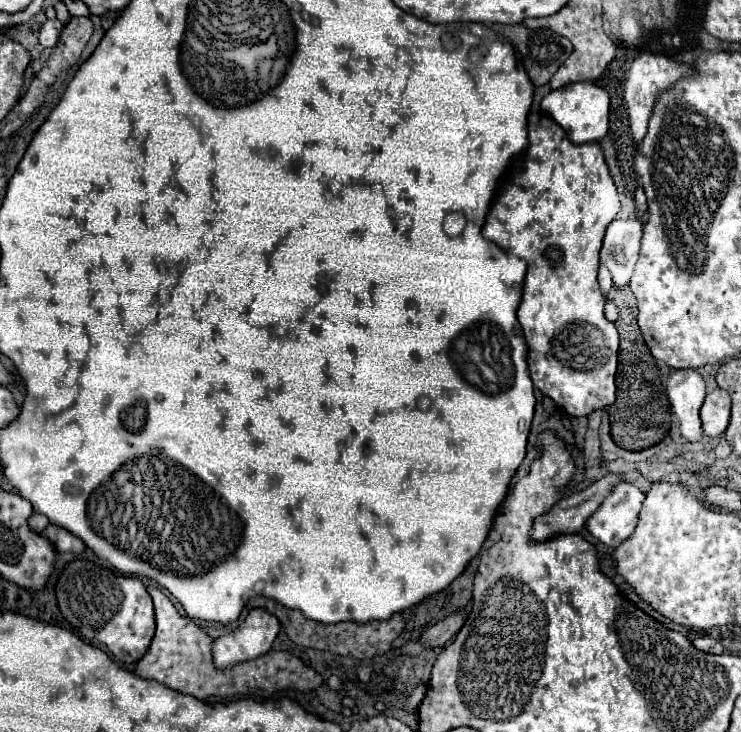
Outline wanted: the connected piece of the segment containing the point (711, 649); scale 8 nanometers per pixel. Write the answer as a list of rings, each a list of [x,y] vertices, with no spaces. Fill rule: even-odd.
[[[696,637],[696,639],[692,639],[692,645],[700,651],[706,651],[706,653],[722,653],[724,651],[722,643],[712,637]]]

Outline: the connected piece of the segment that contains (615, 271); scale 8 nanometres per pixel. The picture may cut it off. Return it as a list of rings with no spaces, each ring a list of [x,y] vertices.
[[[614,219],[608,225],[604,245],[600,251],[600,263],[604,263],[610,269],[616,287],[628,285],[634,273],[634,265],[638,261],[640,239],[642,239],[640,219]]]

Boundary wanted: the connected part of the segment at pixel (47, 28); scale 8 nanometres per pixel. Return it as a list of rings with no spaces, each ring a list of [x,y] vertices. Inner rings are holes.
[[[54,19],[54,21],[46,21],[44,25],[42,25],[42,29],[40,29],[40,45],[42,47],[54,47],[56,43],[58,43],[58,37],[60,37],[60,33],[62,33],[62,23],[58,21],[58,19]]]

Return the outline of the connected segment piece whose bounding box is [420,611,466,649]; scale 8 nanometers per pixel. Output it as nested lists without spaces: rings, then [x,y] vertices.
[[[458,611],[450,617],[446,617],[444,621],[436,623],[434,627],[428,627],[422,637],[420,637],[420,643],[426,647],[426,649],[436,649],[436,647],[444,647],[446,641],[450,641],[458,631],[460,627],[464,625],[464,619],[466,619],[466,613],[464,611]]]

